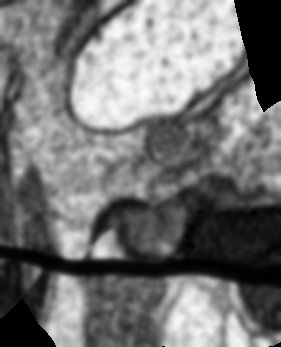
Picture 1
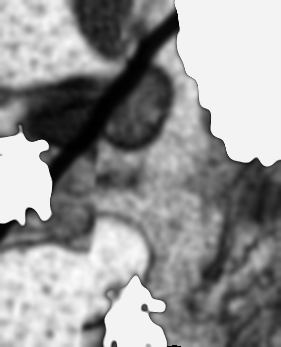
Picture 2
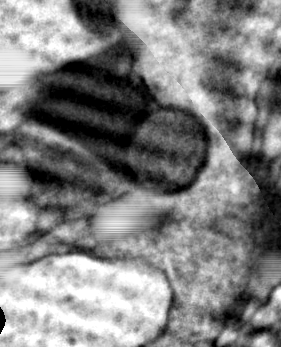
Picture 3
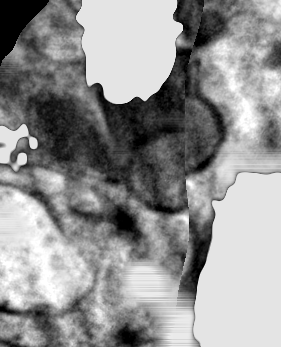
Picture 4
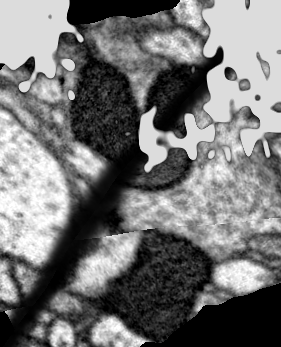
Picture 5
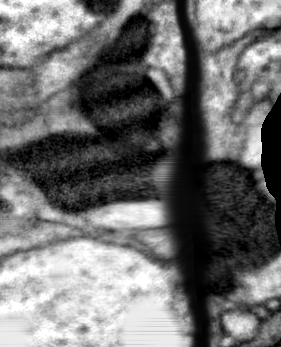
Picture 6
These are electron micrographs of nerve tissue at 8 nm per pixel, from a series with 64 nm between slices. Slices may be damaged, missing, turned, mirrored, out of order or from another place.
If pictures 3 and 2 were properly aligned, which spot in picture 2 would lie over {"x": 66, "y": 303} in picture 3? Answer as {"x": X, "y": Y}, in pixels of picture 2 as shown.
{"x": 42, "y": 294}

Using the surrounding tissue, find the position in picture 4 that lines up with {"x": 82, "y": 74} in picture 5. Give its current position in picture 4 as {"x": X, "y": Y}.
{"x": 30, "y": 110}

